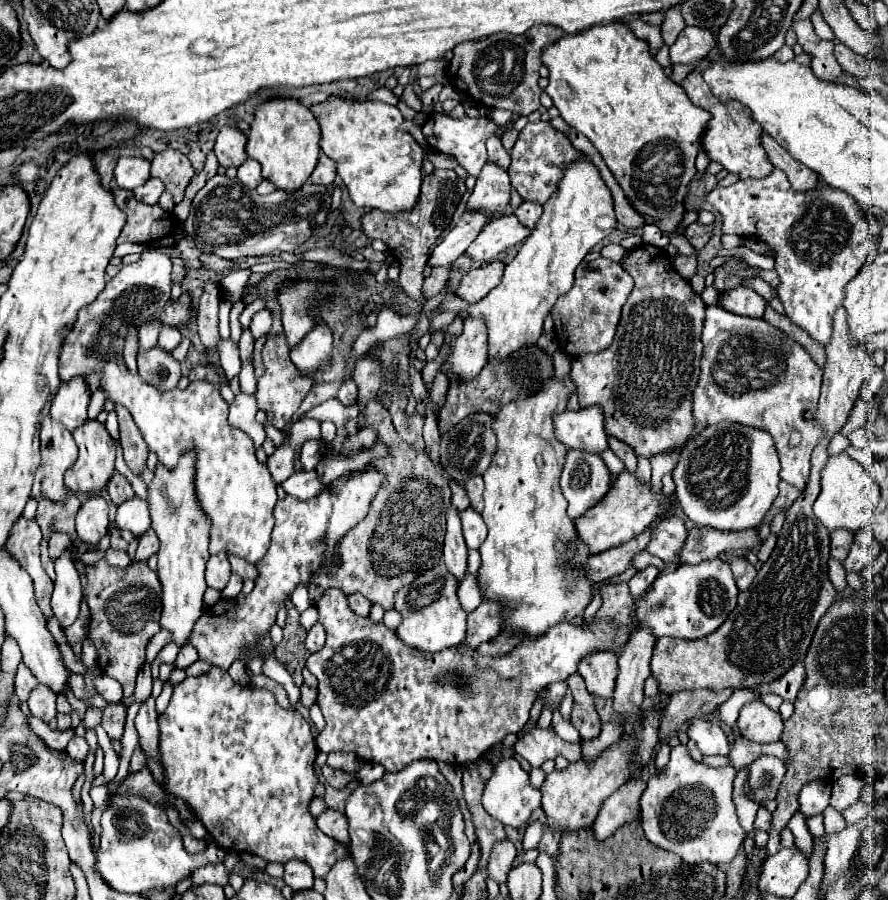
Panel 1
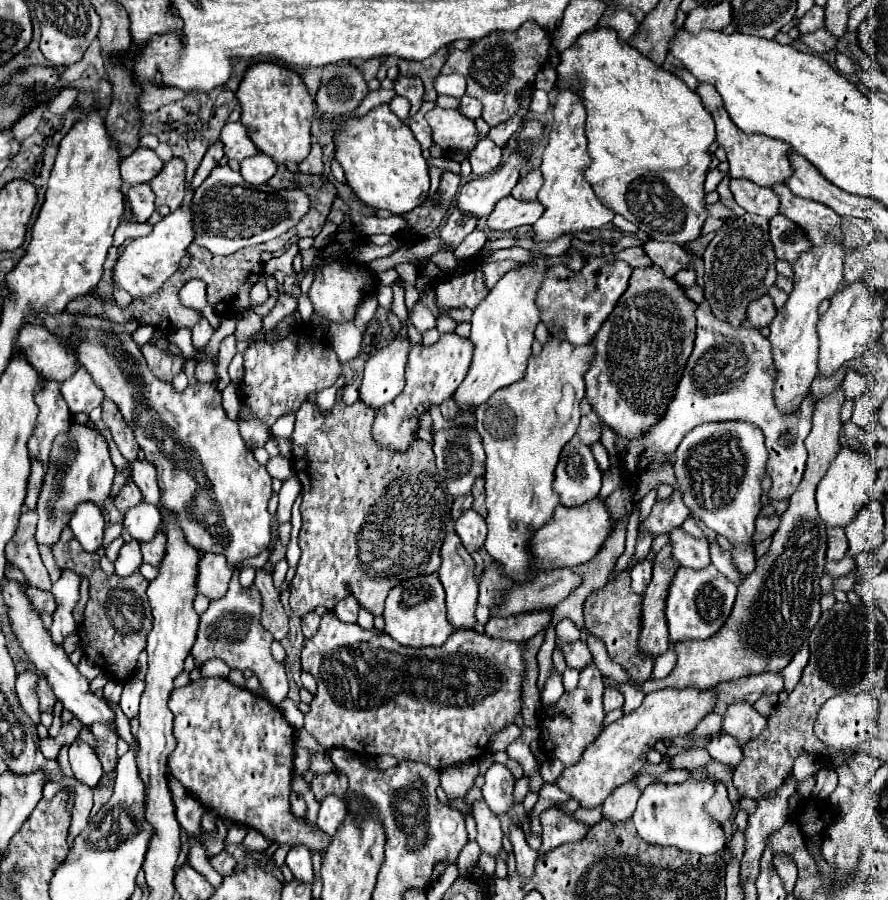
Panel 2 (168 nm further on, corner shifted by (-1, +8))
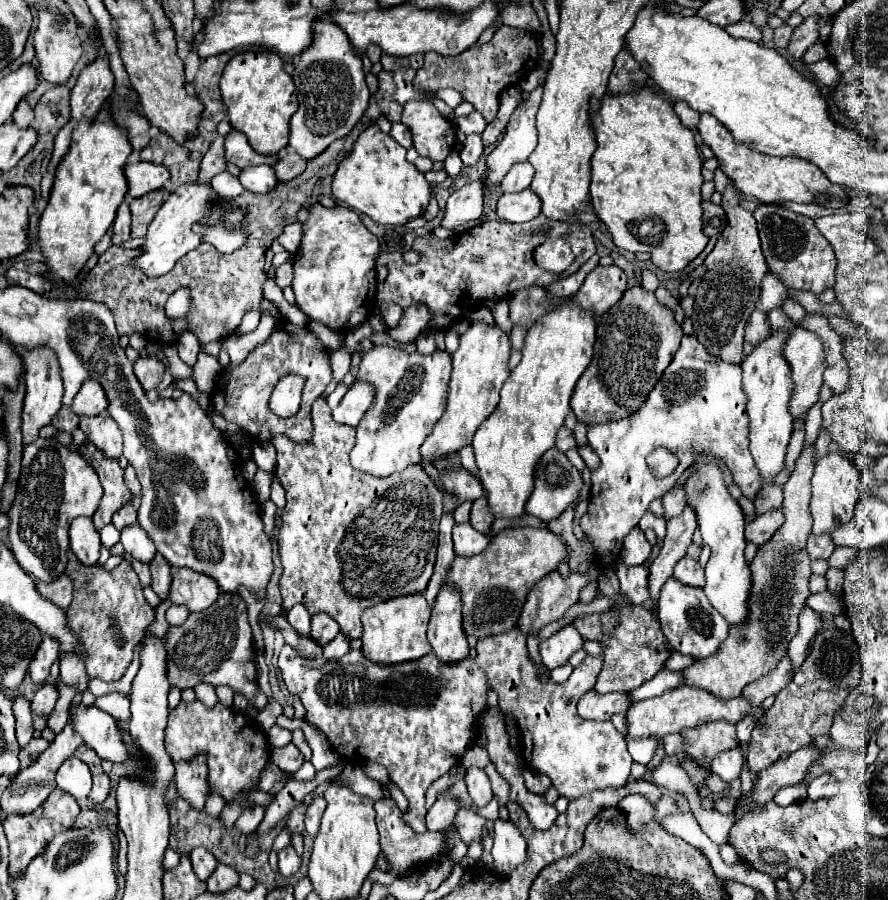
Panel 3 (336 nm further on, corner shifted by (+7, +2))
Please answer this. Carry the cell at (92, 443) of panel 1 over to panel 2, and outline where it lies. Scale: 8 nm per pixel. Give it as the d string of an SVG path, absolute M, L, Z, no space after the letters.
M74 422L68 434L60 434L50 452L52 470L44 476L44 486L38 498L38 528L36 528L36 542L52 546L58 542L62 528L70 522L74 508L80 502L94 502L102 508L104 500L110 496L112 482L116 468L112 464L106 438L90 426Z

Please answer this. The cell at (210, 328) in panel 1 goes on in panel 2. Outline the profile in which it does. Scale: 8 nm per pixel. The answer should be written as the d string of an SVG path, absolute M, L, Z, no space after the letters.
M202 316L200 322L192 328L192 344L194 344L194 348L198 348L198 350L206 348L206 344L210 342L210 336L212 336L212 334L214 334L214 328L212 328L210 322Z

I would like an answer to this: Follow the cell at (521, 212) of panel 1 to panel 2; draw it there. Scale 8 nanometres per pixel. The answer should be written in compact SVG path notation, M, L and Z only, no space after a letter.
M532 170L524 178L520 178L516 188L512 190L512 196L520 198L524 202L536 200L536 196L540 192L540 186L542 186L542 174L540 174L540 170Z

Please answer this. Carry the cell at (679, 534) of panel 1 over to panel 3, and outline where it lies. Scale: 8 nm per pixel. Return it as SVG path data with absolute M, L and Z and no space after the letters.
M690 558L678 560L678 564L674 566L674 578L680 580L682 584L696 588L704 588L704 580L706 580L704 568L698 564L698 560L690 560Z

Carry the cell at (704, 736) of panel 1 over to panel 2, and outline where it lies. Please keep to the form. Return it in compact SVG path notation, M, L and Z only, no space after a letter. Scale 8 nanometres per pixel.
M716 734L706 742L706 750L712 758L716 758L718 762L736 766L736 762L742 760L742 750L738 746L738 740L728 736L728 734Z

